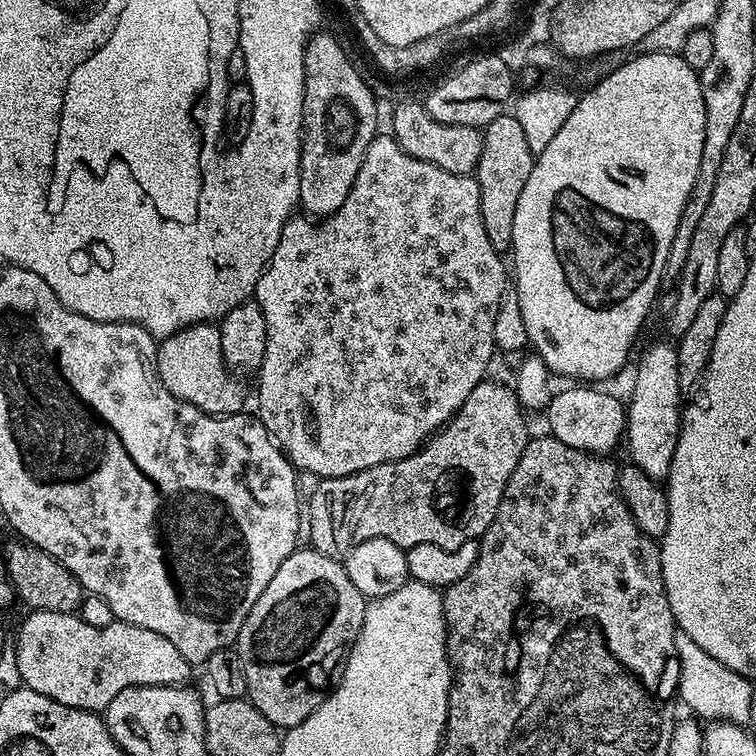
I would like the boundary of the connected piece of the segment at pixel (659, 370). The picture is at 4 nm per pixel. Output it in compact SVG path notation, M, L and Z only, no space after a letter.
M660 340L640 356L636 364L636 377L632 380L632 397L626 400L626 445L631 463L637 464L657 482L667 481L670 462L678 446L680 417L682 415L682 389L678 378L676 344Z

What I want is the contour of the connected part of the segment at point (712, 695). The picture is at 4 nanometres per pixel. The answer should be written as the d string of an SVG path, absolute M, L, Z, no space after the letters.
M677 631L674 646L678 650L680 659L680 687L678 689L679 703L684 703L689 708L693 717L704 722L725 720L731 724L747 726L750 722L750 702L754 698L753 681L742 674L722 666L718 658L710 658L690 634Z

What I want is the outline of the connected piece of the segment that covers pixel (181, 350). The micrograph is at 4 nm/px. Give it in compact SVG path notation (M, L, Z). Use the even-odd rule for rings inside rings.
M215 323L192 324L189 328L178 330L173 336L163 337L159 344L156 360L154 356L156 375L159 376L162 386L166 386L170 394L174 394L174 398L202 410L208 416L234 416L245 411L241 377L233 374L222 358L222 338L220 329Z

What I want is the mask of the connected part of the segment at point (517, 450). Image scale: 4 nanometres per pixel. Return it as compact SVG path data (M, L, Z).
M485 378L480 381L478 386L474 386L474 390L470 390L470 398L466 398L466 402L462 402L459 412L435 436L425 440L423 446L414 454L394 462L370 466L370 470L362 470L358 474L330 476L321 479L311 489L310 495L312 497L309 500L307 497L306 500L306 536L312 539L309 540L311 547L327 556L343 558L347 556L351 548L358 546L362 542L370 542L370 538L386 538L405 550L419 544L442 546L442 550L454 550L455 548L460 548L462 542L479 541L480 537L484 535L484 531L490 526L490 522L494 522L494 514L498 514L498 506L502 502L502 494L506 490L506 482L510 482L510 474L514 474L514 466L518 466L518 462L524 453L524 448L530 439L528 424L524 421L526 412L521 407L515 391L509 385L507 388L506 385L499 384L498 381L492 379Z

